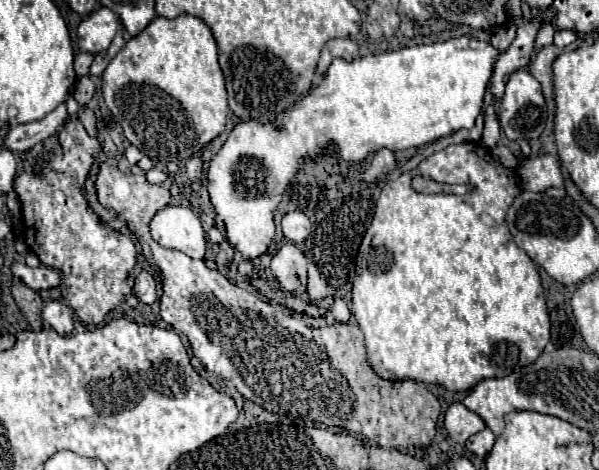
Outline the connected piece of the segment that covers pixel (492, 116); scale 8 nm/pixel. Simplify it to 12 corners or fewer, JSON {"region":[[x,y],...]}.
{"region":[[494,101],[484,119],[482,143],[494,149],[500,141],[500,123]]}

